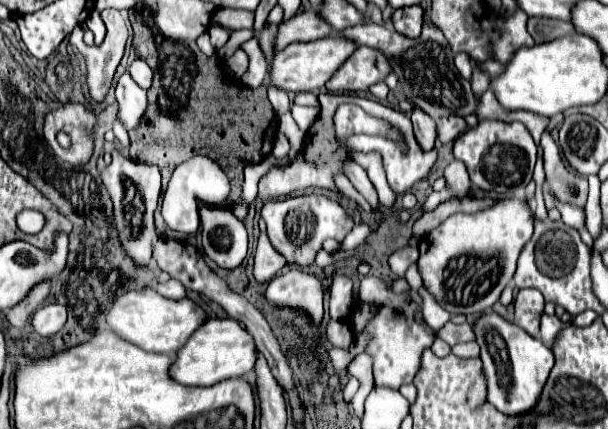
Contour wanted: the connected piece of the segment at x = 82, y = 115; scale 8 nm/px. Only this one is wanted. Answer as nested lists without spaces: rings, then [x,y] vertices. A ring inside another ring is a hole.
[[[62,104],[60,108],[46,114],[44,138],[52,146],[54,154],[70,164],[86,164],[92,154],[92,138],[90,130],[96,124],[96,116],[84,104]],[[58,132],[66,132],[70,136],[70,146],[62,148],[56,140]]]

